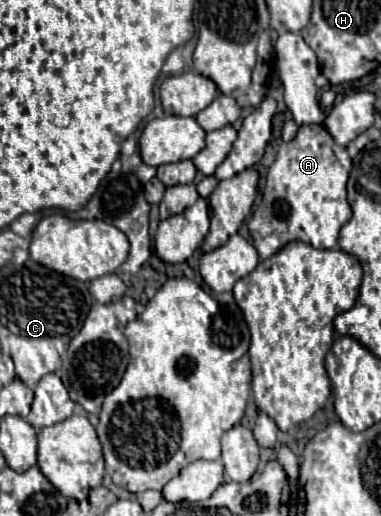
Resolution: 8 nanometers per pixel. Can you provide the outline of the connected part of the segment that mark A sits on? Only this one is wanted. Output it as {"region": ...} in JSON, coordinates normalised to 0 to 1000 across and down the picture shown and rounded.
{"region":[[[798,240],[782,248],[777,264],[761,275],[745,275],[724,298],[719,318],[703,329],[698,360],[688,368],[688,391],[667,407],[651,446],[667,469],[667,481],[677,484],[682,500],[703,500],[740,484],[766,465],[793,465],[803,473],[819,473],[824,481],[882,481],[887,473],[887,450],[892,442],[919,426],[924,407],[911,388],[911,353],[924,328],[924,308],[913,297],[911,306],[882,302],[887,279],[871,271],[850,240]]]}

